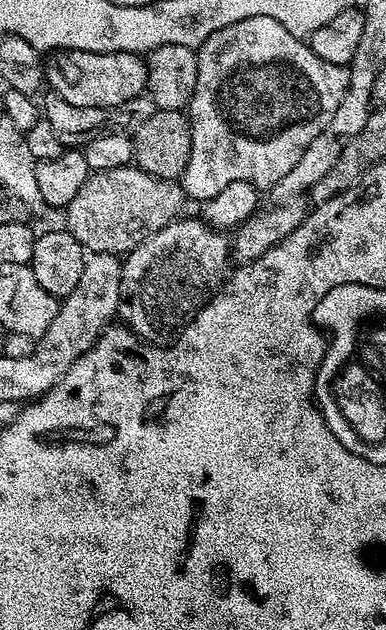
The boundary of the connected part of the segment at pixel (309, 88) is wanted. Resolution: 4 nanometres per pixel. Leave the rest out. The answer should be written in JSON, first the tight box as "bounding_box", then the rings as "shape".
{"bounding_box":[180,16,349,202],"shape":[[[257,16],[256,18],[244,18],[240,22],[232,22],[206,37],[206,40],[197,49],[197,54],[196,90],[188,105],[192,150],[188,158],[188,166],[180,177],[180,183],[183,193],[187,197],[190,199],[191,196],[192,199],[199,200],[199,202],[216,198],[216,194],[220,194],[220,190],[224,186],[228,186],[228,182],[248,182],[259,190],[273,189],[274,184],[280,182],[280,178],[284,178],[284,174],[288,174],[288,170],[292,170],[292,166],[296,166],[300,154],[304,154],[304,150],[308,150],[312,138],[316,138],[316,134],[320,134],[320,130],[324,130],[324,126],[328,126],[328,122],[332,122],[332,114],[336,114],[336,106],[340,106],[340,98],[344,98],[344,90],[348,90],[349,67],[324,62],[324,58],[320,58],[320,54],[311,50],[309,43],[303,37],[288,34],[288,30],[284,30],[284,26],[280,26],[280,22],[276,22],[276,18]]]}

